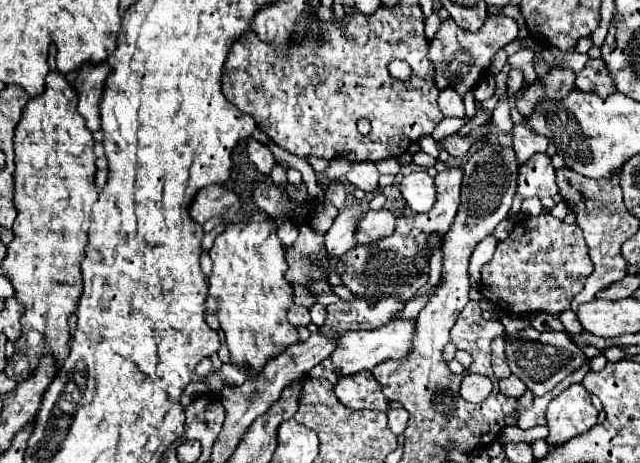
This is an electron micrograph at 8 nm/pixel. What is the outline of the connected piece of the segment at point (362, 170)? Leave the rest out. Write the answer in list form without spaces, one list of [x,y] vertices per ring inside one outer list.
[[[352,163],[352,169],[346,173],[346,179],[356,185],[362,191],[372,193],[374,189],[378,189],[378,169],[376,163]]]

